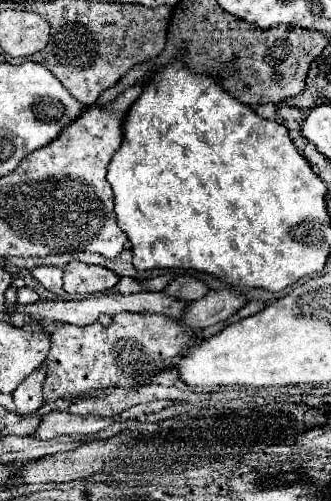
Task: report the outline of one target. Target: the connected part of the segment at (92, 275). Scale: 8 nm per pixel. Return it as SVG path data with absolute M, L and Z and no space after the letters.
M71 261L65 265L63 291L67 295L97 295L115 287L119 277L99 265Z

